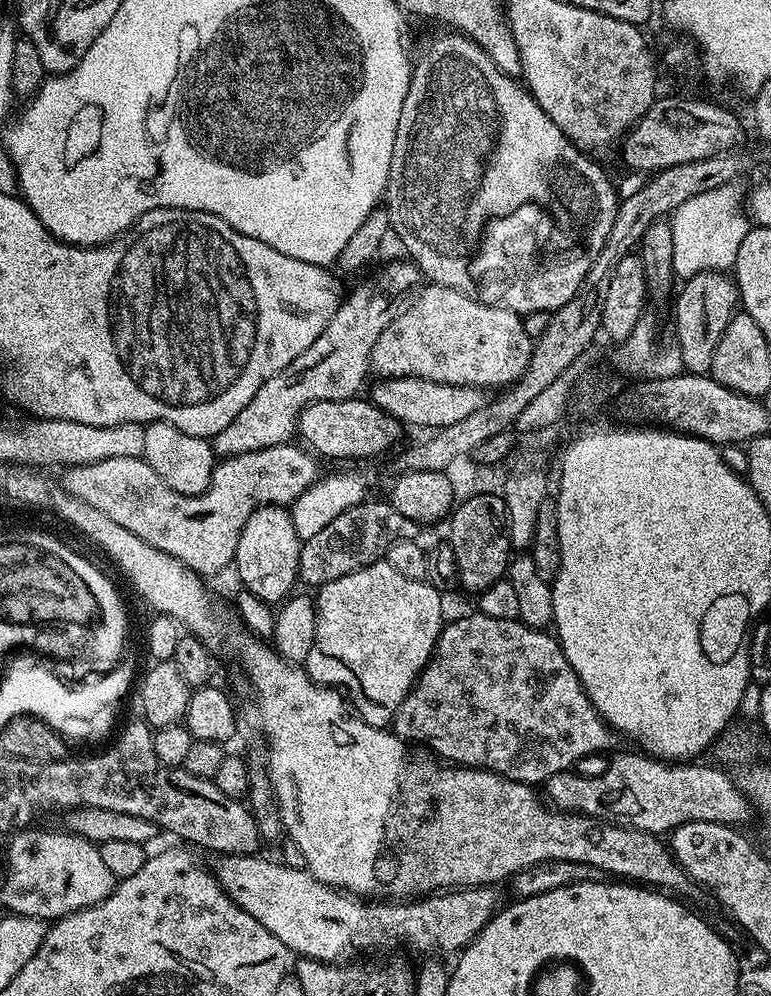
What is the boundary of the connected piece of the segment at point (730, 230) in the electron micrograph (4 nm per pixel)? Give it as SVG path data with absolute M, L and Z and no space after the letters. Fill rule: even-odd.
M739 183L723 184L706 194L694 194L673 212L670 223L674 230L674 270L676 276L687 278L703 271L727 273L735 269L738 246L750 227L746 215L746 192Z

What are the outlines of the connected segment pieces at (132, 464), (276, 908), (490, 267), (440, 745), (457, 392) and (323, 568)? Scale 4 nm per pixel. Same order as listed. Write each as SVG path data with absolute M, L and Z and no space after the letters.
M289 442L270 446L266 450L254 450L250 454L238 454L221 459L212 471L210 486L202 494L187 496L178 494L178 490L170 490L158 474L141 457L134 458L106 458L93 464L74 464L62 481L64 491L82 502L90 502L90 506L102 510L109 518L114 518L118 526L126 526L142 542L178 558L186 567L197 572L202 578L216 576L223 568L231 569L236 559L238 538L242 538L242 530L250 514L263 504L278 504L291 506L305 490L318 478L316 472L317 461L303 447L295 448L295 443Z
M228 854L223 857L220 869L214 875L222 890L250 918L262 922L278 942L288 947L289 953L306 960L336 962L351 948L392 948L401 940L412 948L436 947L440 952L459 953L471 944L481 930L492 921L498 911L496 896L491 887L466 888L463 890L444 890L439 894L428 894L419 902L369 902L353 896L339 888L318 882L307 870L291 869L279 859L267 860L264 854Z
M463 34L436 36L424 48L420 57L415 57L412 66L412 81L406 98L402 102L402 114L398 114L398 130L394 134L394 154L390 154L390 174L388 188L384 192L389 229L400 239L412 263L420 267L421 273L431 283L441 284L458 290L483 304L493 304L499 308L509 308L512 312L527 314L534 311L553 313L570 298L574 290L582 286L582 278L590 270L598 250L614 226L614 214L618 203L618 192L612 189L608 176L591 160L587 151L581 150L556 123L549 118L546 110L519 79L507 76L492 59Z
M473 611L473 616L460 616L457 620L449 619L440 629L440 636L436 640L436 648L429 658L428 664L420 672L416 685L406 694L402 706L398 706L395 716L392 717L391 731L401 740L411 742L416 746L423 746L427 751L435 754L441 761L462 768L485 768L488 772L497 772L506 780L522 782L533 786L543 785L554 774L569 771L579 760L592 756L595 752L604 752L612 744L613 729L601 718L598 710L590 702L578 674L570 666L566 654L560 649L560 642L555 635L539 628L527 628L519 619L490 618L480 611Z
M389 375L387 379L373 386L370 399L379 408L391 412L404 426L413 424L416 428L427 430L454 426L454 422L470 418L474 410L482 410L482 406L486 406L490 399L489 393L475 384L439 384L421 376Z
M365 499L363 504L355 504L350 506L350 510L338 514L338 518L334 518L330 526L325 526L318 534L314 534L314 538L301 543L299 579L313 586L334 582L334 578L342 578L346 574L354 574L354 570L381 563L394 542L417 539L421 535L419 532L422 532L421 525L398 514L398 510L394 510L387 499Z

